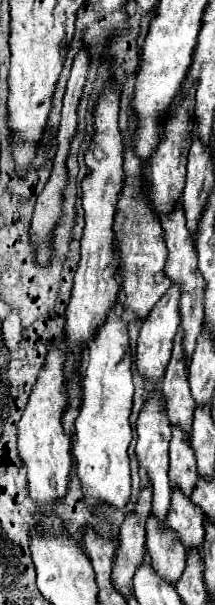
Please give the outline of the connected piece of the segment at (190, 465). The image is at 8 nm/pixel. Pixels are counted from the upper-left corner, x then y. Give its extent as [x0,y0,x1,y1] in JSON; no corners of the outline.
[169,426,199,496]

